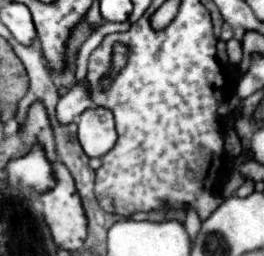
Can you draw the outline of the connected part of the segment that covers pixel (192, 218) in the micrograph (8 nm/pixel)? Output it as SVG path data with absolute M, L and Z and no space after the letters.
M190 206L190 210L188 210L188 214L186 214L184 226L188 228L188 234L190 234L190 238L194 240L196 234L198 234L198 230L200 230L200 218L198 218L198 214L196 214L196 210L194 210L192 206Z

